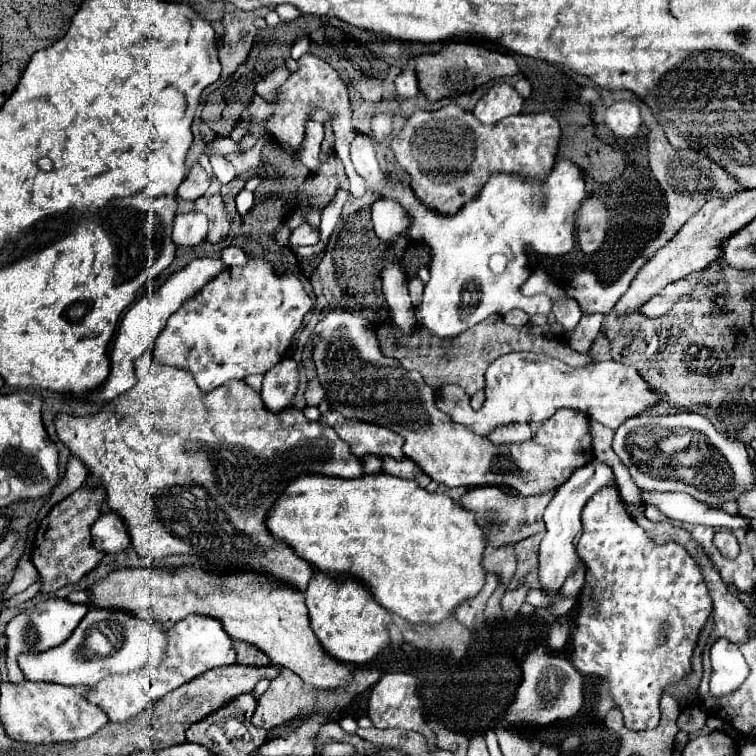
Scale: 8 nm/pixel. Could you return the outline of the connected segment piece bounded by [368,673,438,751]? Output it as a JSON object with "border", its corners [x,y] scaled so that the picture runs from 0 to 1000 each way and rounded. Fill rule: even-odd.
{"border":[[[511,890],[511,893],[505,893],[505,898],[489,914],[487,948],[489,948],[492,959],[497,959],[497,962],[526,962],[526,964],[540,964],[540,967],[558,970],[563,975],[566,991],[577,993],[579,991],[577,970],[569,964],[566,954],[561,951],[558,938],[561,938],[561,930],[553,922],[550,896],[545,896],[540,890]]]}

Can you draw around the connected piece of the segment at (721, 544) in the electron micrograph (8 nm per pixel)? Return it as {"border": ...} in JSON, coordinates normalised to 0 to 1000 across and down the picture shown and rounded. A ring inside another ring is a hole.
{"border":[[[963,700],[950,702],[950,705],[944,708],[944,718],[947,718],[947,724],[952,726],[952,731],[955,731],[958,737],[963,737],[963,739],[976,737],[979,724],[976,724],[976,716],[974,716],[974,710],[971,710],[968,702],[963,702]]]}

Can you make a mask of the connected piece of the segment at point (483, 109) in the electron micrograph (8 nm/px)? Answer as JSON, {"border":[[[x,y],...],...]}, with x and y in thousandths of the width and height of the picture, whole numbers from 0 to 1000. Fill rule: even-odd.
{"border":[[[659,110],[632,134],[627,152],[638,163],[659,163],[675,152],[685,152],[690,147],[690,136],[693,131],[677,112]]]}

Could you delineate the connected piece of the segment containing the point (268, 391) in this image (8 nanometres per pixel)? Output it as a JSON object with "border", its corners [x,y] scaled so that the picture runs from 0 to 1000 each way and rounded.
{"border":[[[378,472],[368,483],[362,483],[357,493],[349,496],[344,520],[352,541],[370,544],[386,536],[392,515],[394,515],[394,480]]]}

